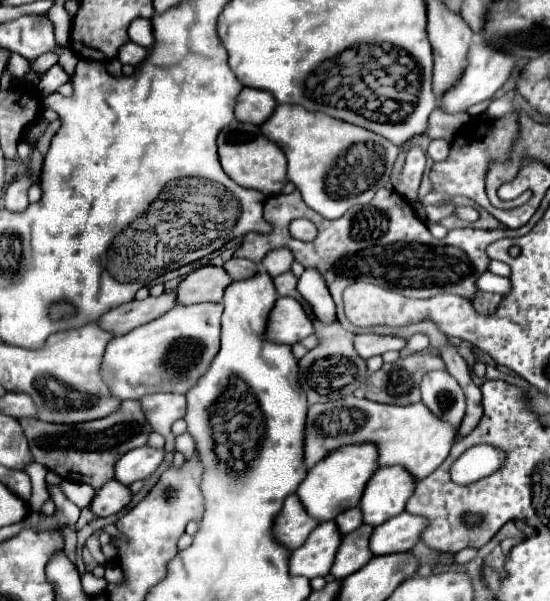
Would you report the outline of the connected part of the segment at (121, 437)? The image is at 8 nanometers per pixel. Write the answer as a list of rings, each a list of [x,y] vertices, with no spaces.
[[[123,401],[115,413],[75,425],[47,423],[39,419],[21,419],[19,423],[25,433],[43,433],[43,437],[39,435],[39,443],[31,441],[31,453],[37,463],[45,465],[49,471],[61,475],[63,479],[89,483],[93,489],[99,489],[105,481],[113,479],[115,461],[127,451],[143,447],[151,433],[151,427],[145,421],[139,401]]]

